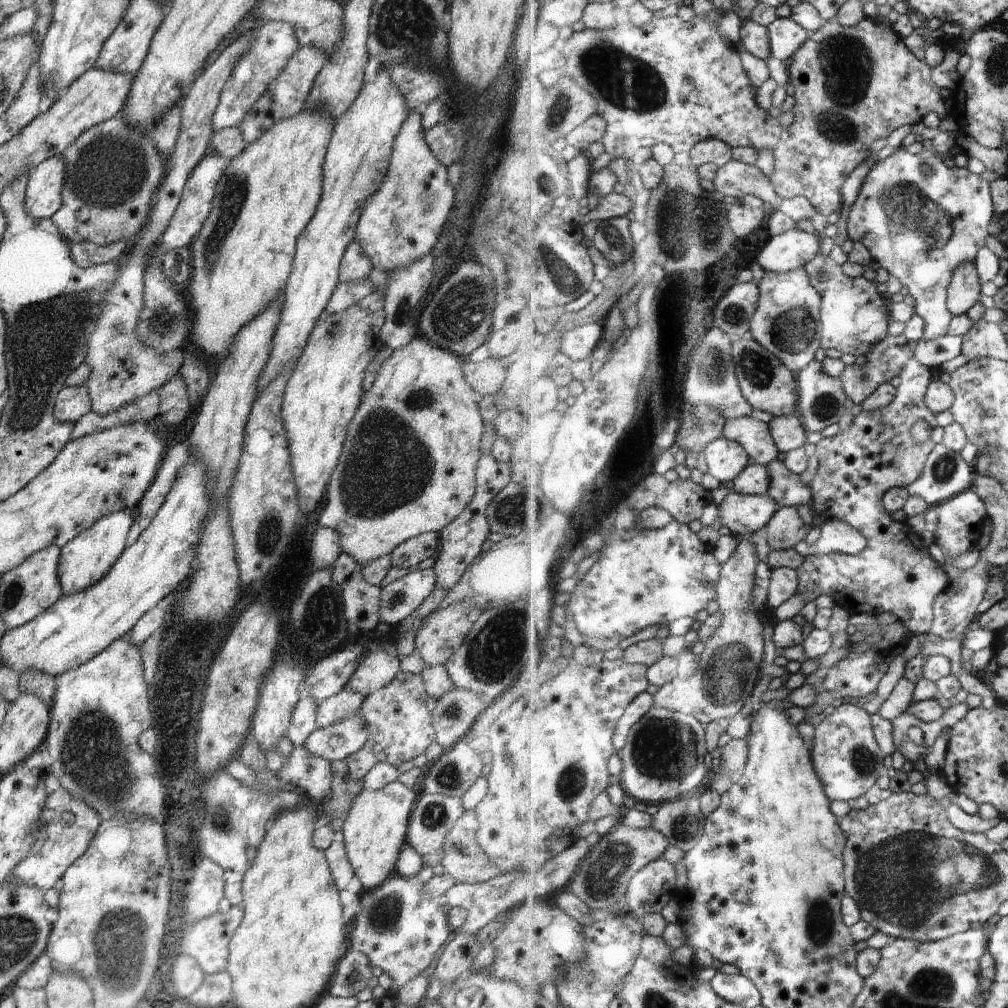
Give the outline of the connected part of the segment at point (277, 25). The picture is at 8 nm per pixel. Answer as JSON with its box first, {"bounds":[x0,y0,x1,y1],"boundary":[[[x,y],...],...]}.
{"bounds":[211,21,301,132],"boundary":[[[268,21],[261,24],[261,27],[255,30],[253,47],[241,57],[241,60],[235,67],[237,73],[234,73],[230,81],[224,85],[218,106],[211,118],[213,132],[220,132],[222,129],[229,129],[230,127],[238,129],[249,109],[268,90],[270,83],[287,67],[289,60],[299,51],[300,47],[301,45],[297,39],[297,30],[291,24],[282,21]]]}

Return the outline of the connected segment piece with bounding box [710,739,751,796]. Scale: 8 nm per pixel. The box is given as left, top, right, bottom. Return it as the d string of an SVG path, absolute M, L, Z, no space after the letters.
M732 739L723 750L723 763L717 777L712 776L710 787L725 795L743 779L750 760L751 741Z

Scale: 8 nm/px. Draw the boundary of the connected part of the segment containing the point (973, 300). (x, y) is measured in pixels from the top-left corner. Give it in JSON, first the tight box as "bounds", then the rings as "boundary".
{"bounds":[949,264,982,317],"boundary":[[[964,264],[955,270],[949,291],[949,307],[955,317],[968,314],[981,301],[982,285],[974,264]]]}

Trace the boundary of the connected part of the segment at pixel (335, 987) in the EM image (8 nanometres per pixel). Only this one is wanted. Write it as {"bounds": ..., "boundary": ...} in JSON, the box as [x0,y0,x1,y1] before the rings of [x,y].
{"bounds":[326,948,372,997],"boundary":[[[351,948],[339,960],[326,992],[333,997],[355,997],[368,987],[372,977],[370,959]]]}

